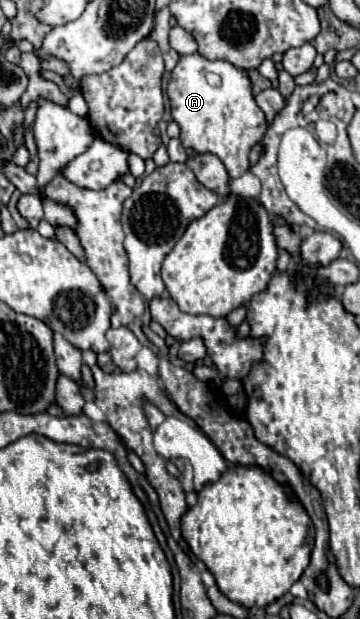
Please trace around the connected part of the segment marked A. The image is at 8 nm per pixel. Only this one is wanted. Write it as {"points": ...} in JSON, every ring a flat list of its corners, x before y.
{"points":[[200,53,182,55,172,71,166,93,172,105,172,119,180,127,180,141,186,149,194,149,200,155,216,155,232,179,248,171,250,149,262,141,268,123,254,101,252,85,244,71,224,61,208,61]]}

